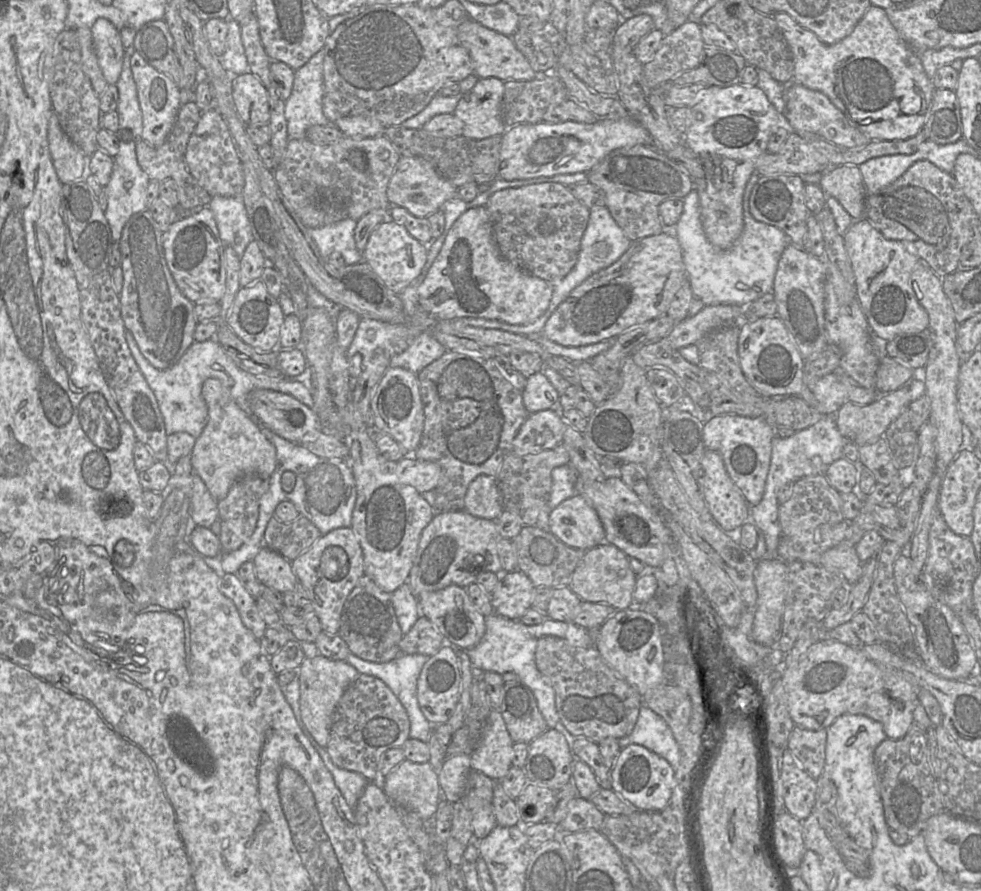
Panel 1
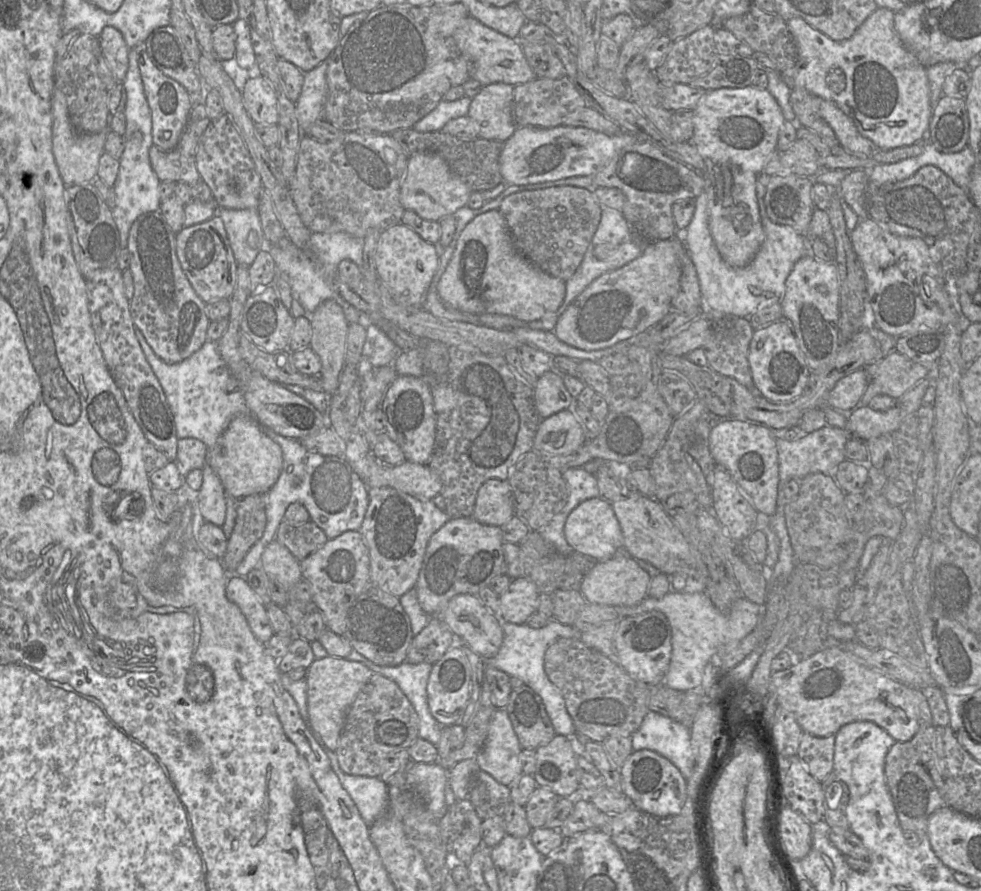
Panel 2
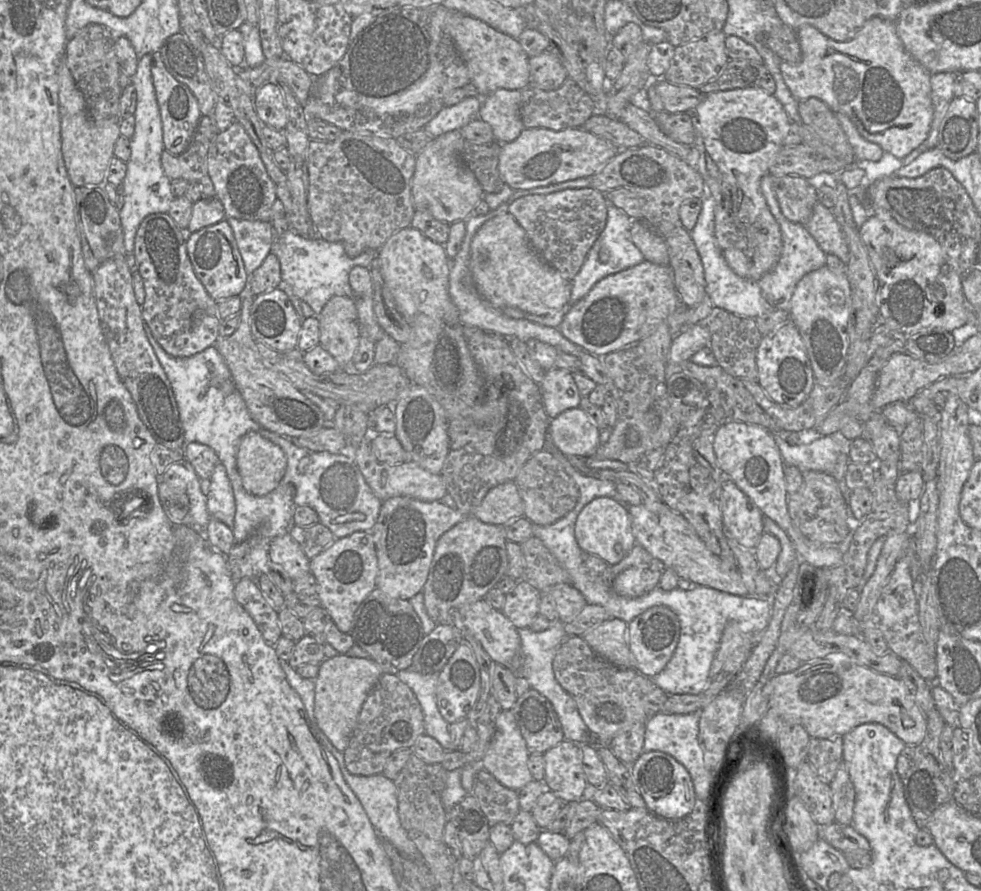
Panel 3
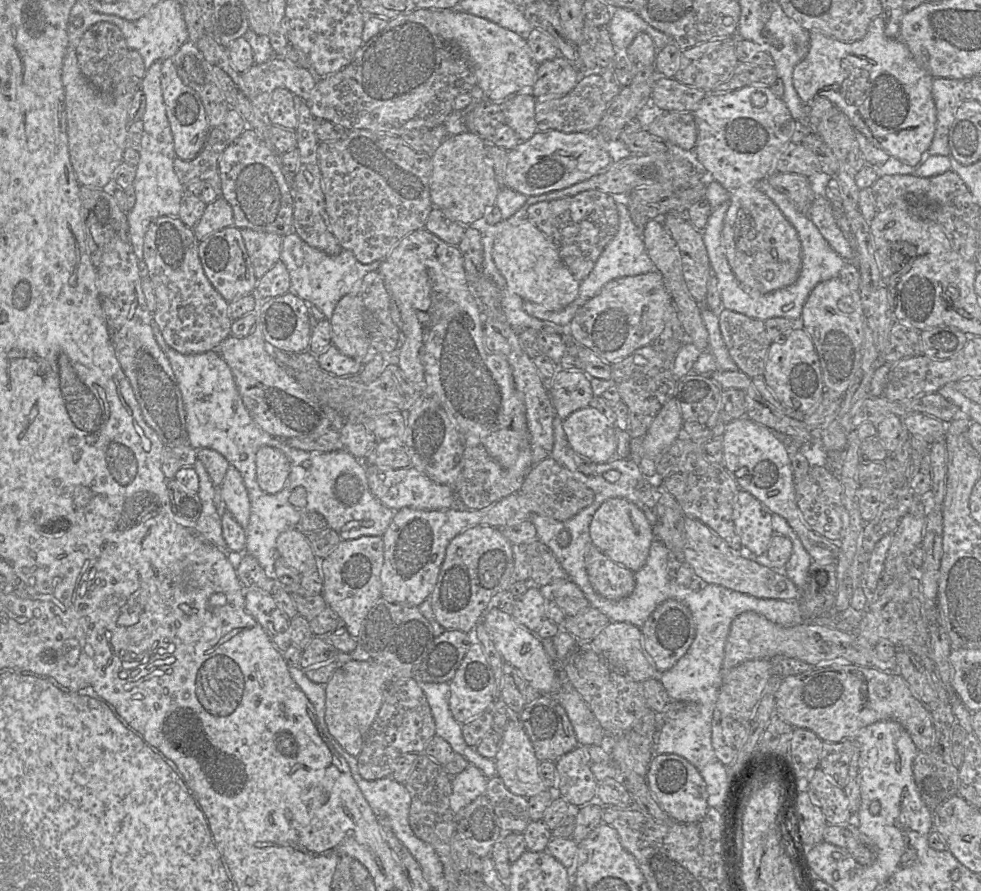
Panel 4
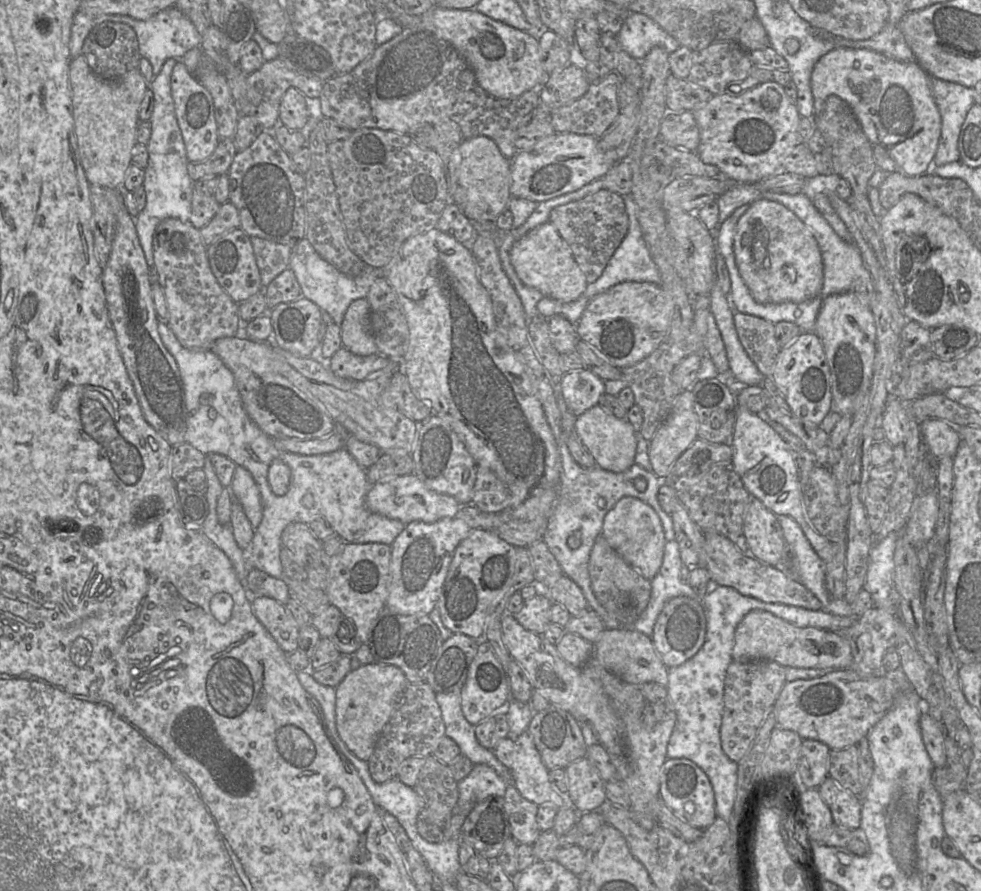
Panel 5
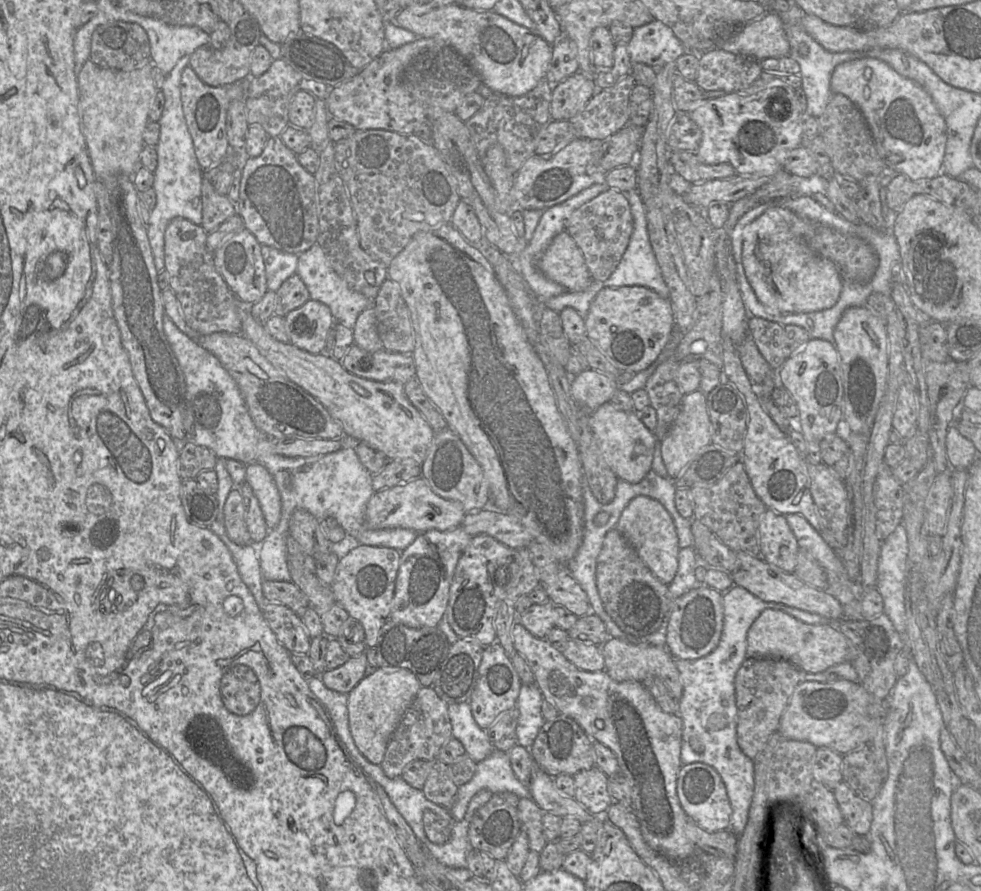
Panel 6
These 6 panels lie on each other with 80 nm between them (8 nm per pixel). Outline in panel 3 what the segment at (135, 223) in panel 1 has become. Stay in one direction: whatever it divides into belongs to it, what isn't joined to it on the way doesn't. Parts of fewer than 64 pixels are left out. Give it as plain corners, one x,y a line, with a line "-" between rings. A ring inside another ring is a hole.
154,213
143,219
135,236
133,255
135,270
140,274
144,285
144,302
141,305
142,318
152,336
162,349
173,357
191,357
215,345
219,339
219,326
222,319
217,310
217,301
206,291
196,277
187,253
186,240
190,233
179,228
168,213

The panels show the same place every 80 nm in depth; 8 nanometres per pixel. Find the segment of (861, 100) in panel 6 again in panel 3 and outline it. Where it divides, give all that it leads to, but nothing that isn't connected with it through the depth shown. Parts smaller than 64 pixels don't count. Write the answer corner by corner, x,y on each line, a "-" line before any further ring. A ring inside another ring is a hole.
876,15
865,23
853,39
846,42
835,41
807,24
796,31
802,59
796,65
781,62
780,69
785,84
798,101
811,97
820,99
834,113
848,116
865,139
900,159
926,140
933,121
931,73
905,49
895,22

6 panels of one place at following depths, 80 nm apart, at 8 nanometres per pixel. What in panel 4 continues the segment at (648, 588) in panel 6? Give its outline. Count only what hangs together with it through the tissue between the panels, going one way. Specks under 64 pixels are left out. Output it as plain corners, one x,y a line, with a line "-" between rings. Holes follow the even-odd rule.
595,546
586,555
586,569
595,592
608,600
622,600
636,587
635,573
612,561

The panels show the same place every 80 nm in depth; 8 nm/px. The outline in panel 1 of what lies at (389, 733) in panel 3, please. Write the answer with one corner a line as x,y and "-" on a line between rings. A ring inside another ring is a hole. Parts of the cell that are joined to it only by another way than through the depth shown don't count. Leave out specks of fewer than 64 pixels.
360,674
337,703
326,750
336,766
359,773
371,782
382,754
392,748
402,748
409,738
410,719
397,696
382,680

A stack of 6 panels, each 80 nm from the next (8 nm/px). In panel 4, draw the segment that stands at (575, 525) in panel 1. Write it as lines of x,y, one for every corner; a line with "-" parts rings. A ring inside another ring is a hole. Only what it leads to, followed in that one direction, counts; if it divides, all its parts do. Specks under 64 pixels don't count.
621,498
606,500
599,506
592,518
589,531
593,546
615,563
634,573
646,563
655,540
653,525
643,510
636,504

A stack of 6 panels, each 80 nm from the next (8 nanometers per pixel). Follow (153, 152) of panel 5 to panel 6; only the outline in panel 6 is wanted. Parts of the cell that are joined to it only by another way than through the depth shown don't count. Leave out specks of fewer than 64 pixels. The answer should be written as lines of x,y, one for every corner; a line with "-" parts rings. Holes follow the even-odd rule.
189,55
180,58
171,72
166,75
160,90
164,95
165,104
162,116
158,121
160,137
155,147
158,162
153,172
154,183
152,189
156,194
156,203
150,211
149,220
146,224
147,235
157,271
165,270
164,233
169,222
174,218
180,217
197,225
201,225
202,222
201,189
204,180
204,170
197,160
181,101
181,75
183,69
188,65

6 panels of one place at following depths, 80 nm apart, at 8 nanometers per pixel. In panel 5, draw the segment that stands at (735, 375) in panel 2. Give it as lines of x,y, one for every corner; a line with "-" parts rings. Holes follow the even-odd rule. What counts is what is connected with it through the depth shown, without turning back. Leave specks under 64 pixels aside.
740,312
733,314
733,322
744,350
766,379
771,379
781,350
775,338
775,324

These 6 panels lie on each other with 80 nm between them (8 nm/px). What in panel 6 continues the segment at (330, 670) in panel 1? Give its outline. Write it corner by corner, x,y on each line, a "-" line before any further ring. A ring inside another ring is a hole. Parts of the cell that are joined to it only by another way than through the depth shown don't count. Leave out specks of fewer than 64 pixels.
368,667
368,674
347,694
351,736
359,752
370,763
381,764
393,732
421,687
417,678
405,669

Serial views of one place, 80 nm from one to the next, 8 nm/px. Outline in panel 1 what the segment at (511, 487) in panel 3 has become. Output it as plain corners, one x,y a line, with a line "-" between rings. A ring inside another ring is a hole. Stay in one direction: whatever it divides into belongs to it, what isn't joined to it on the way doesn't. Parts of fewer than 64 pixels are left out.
477,476
468,486
464,510
475,517
495,521
504,511
496,478

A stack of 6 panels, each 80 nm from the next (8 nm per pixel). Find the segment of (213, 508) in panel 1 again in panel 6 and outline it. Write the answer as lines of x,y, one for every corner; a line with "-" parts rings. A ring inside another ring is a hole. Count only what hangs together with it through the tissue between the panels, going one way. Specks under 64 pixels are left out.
246,465
245,482
251,487
263,512
269,530
275,528
281,516
281,497
274,477
262,465

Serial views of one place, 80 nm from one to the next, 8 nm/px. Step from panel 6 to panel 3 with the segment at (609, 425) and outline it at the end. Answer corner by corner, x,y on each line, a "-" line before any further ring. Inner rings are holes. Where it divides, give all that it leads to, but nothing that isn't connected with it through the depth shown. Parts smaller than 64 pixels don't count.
570,408
550,419
548,441
567,456
592,457
598,446
608,438
609,430
600,430
594,420
581,408

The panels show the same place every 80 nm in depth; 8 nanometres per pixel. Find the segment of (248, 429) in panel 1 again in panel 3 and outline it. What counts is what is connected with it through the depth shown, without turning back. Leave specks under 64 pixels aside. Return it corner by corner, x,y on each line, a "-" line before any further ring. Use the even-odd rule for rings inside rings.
249,432
241,438
237,469
247,493
265,496
272,492
283,478
286,466
282,449
259,433

